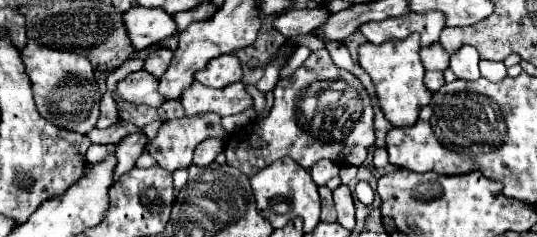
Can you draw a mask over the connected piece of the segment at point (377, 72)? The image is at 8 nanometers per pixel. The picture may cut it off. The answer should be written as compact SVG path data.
M411 33L405 39L387 41L383 45L363 43L359 47L359 65L371 75L377 97L381 101L383 115L389 119L393 127L409 127L415 125L419 119L421 107L425 107L431 101L431 91L423 83L425 67L419 59L419 35Z

